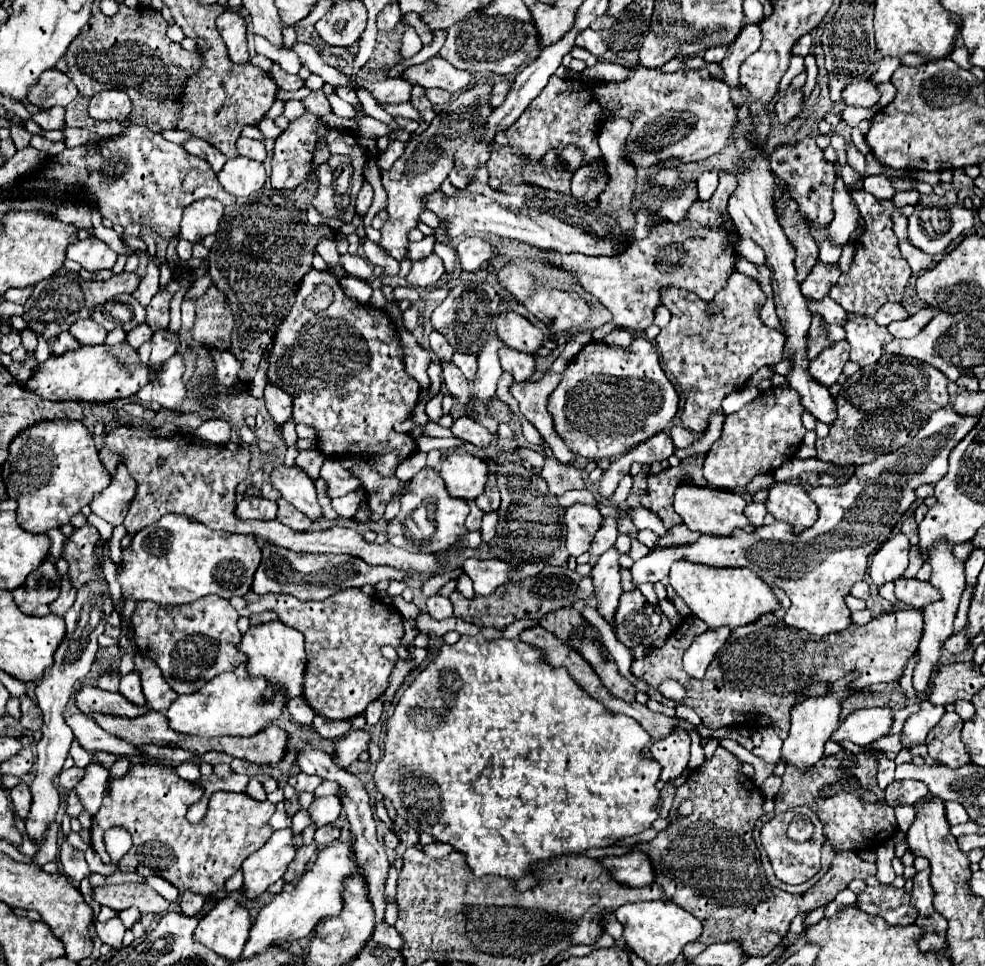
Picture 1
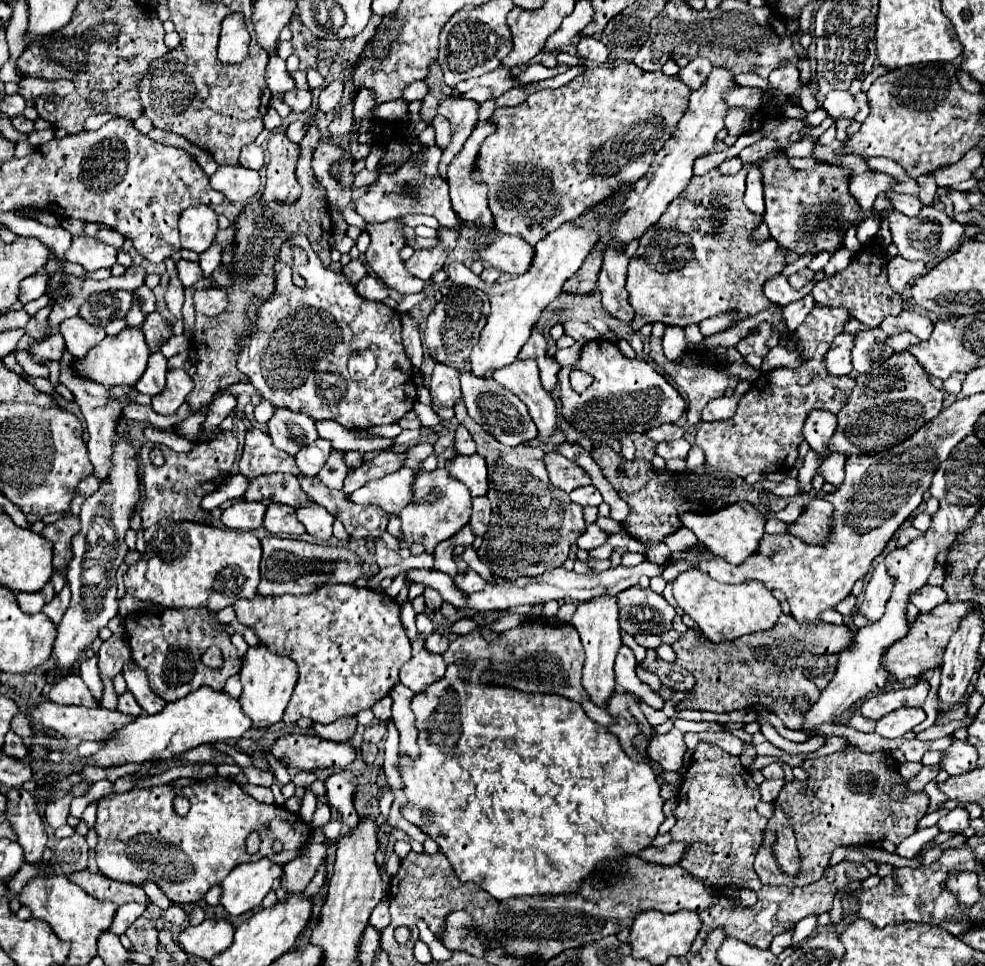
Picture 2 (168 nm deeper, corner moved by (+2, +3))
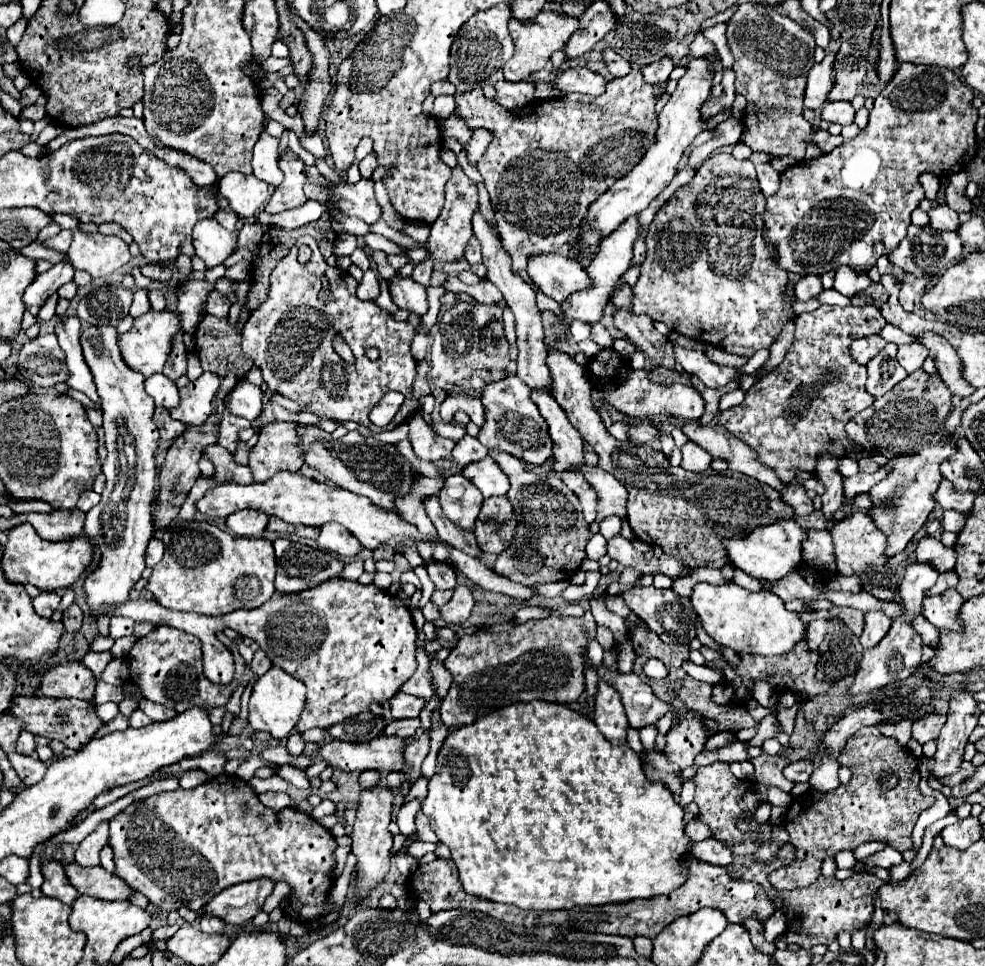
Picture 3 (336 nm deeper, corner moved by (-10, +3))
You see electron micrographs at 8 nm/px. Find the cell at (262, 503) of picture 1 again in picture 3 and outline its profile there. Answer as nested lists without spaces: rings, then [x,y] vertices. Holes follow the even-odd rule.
[[[238,511],[228,515],[226,527],[242,537],[256,537],[266,529],[268,517],[260,515],[260,511]]]

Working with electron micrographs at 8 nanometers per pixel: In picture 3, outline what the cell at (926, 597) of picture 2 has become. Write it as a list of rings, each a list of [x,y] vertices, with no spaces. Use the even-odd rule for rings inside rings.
[[[950,589],[948,593],[942,593],[936,597],[926,597],[922,615],[938,629],[962,633],[962,625],[958,621],[962,603],[964,603],[964,599],[960,597],[960,593],[956,593],[956,589]]]

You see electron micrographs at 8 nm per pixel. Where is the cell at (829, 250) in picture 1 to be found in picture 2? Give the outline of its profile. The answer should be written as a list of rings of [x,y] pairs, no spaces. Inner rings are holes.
[[[823,271],[814,274],[812,281],[806,283],[802,289],[793,289],[788,283],[787,278],[782,275],[774,277],[766,281],[763,287],[764,294],[772,304],[788,305],[798,299],[802,299],[804,295],[808,295],[818,281],[824,279]]]

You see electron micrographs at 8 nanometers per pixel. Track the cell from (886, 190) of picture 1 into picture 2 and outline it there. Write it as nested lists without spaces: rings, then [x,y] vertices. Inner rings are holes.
[[[888,189],[888,191],[886,191],[886,197],[888,197],[888,201],[892,203],[892,207],[894,207],[896,211],[906,213],[906,215],[918,215],[918,211],[920,211],[920,207],[922,207],[920,199],[914,197],[914,195],[902,195],[902,193],[896,193],[896,191]]]

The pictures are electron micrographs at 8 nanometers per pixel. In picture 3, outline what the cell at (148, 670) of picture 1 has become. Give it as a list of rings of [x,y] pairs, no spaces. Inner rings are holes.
[[[142,699],[140,701],[140,709],[152,719],[152,721],[168,721],[168,719],[172,719],[174,715],[176,715],[176,711],[172,711],[172,709],[166,709],[166,707],[160,707],[160,705],[156,705],[156,703],[148,703],[146,699]]]

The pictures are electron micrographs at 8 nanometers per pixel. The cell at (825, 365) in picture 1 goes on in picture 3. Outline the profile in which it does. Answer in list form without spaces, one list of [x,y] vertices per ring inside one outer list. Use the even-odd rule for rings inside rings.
[[[870,335],[870,337],[864,337],[864,339],[856,339],[856,343],[852,343],[852,357],[860,365],[866,365],[884,347],[886,347],[886,341],[880,335]]]

